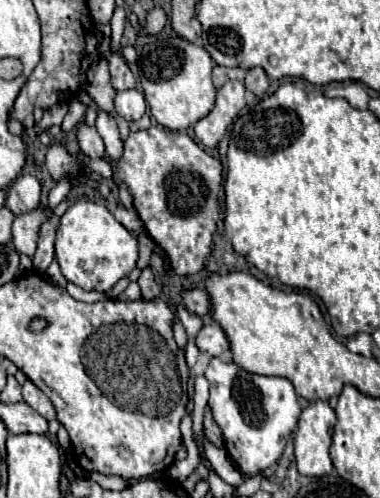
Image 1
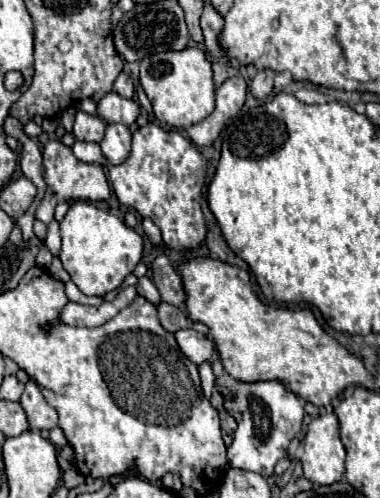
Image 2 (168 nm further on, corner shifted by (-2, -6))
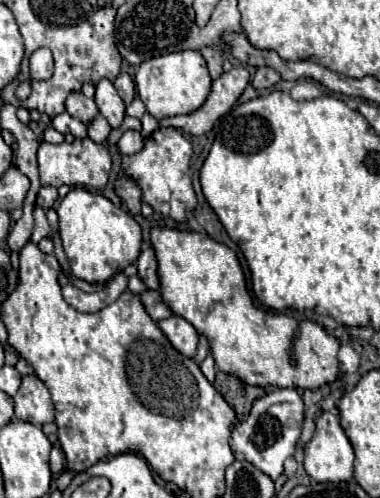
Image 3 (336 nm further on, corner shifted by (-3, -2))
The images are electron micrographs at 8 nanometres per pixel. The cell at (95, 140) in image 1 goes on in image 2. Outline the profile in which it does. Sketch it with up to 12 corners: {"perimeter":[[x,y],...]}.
{"perimeter":[[77,112],[73,136],[79,142],[101,142],[105,122]]}

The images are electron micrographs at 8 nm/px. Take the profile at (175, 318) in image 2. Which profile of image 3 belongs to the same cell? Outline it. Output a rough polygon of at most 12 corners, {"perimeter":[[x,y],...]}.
{"perimeter":[[144,290],[140,300],[152,320],[172,316],[158,290]]}

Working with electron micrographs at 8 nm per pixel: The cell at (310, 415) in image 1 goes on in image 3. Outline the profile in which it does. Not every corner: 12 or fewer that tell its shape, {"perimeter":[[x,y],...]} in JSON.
{"perimeter":[[318,416],[304,468],[316,482],[354,476],[354,450],[338,416]]}

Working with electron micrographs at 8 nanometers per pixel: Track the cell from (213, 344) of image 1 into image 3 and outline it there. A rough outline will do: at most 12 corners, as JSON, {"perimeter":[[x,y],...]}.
{"perimeter":[[180,316],[156,324],[180,354],[196,354],[198,332]]}

